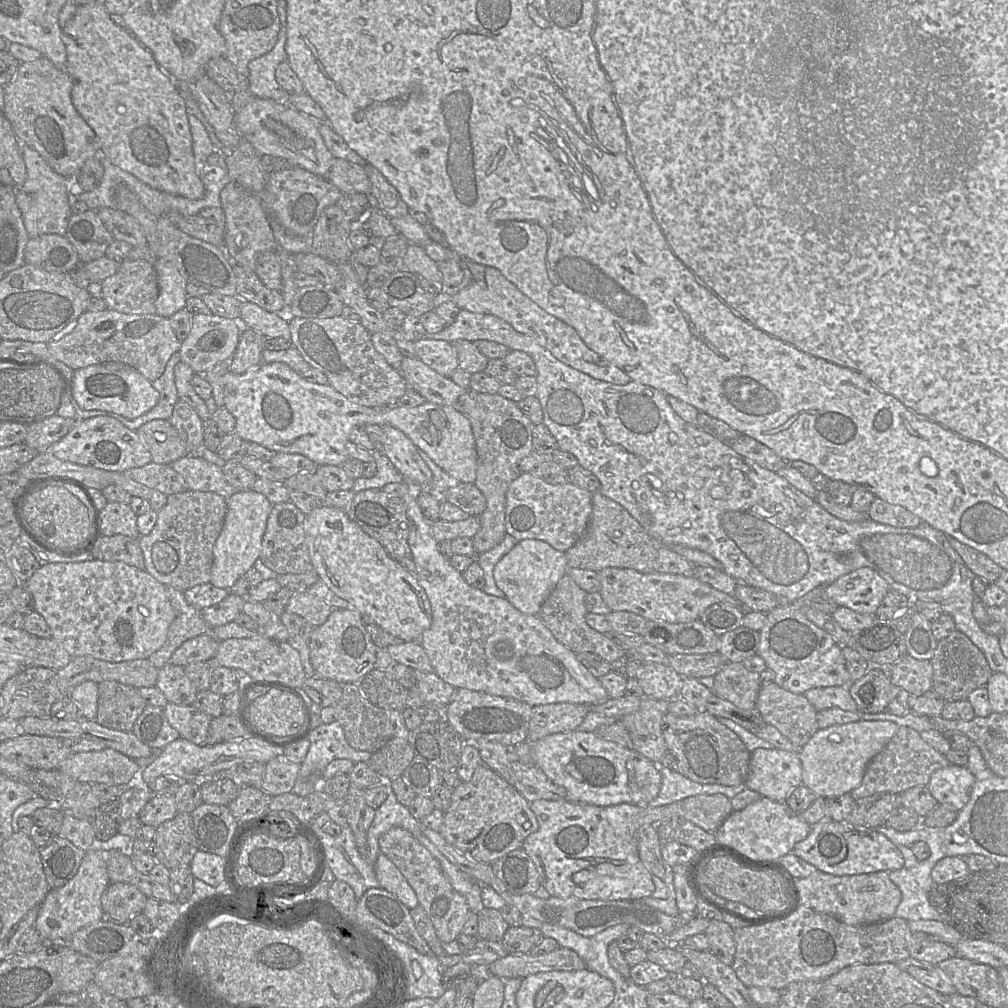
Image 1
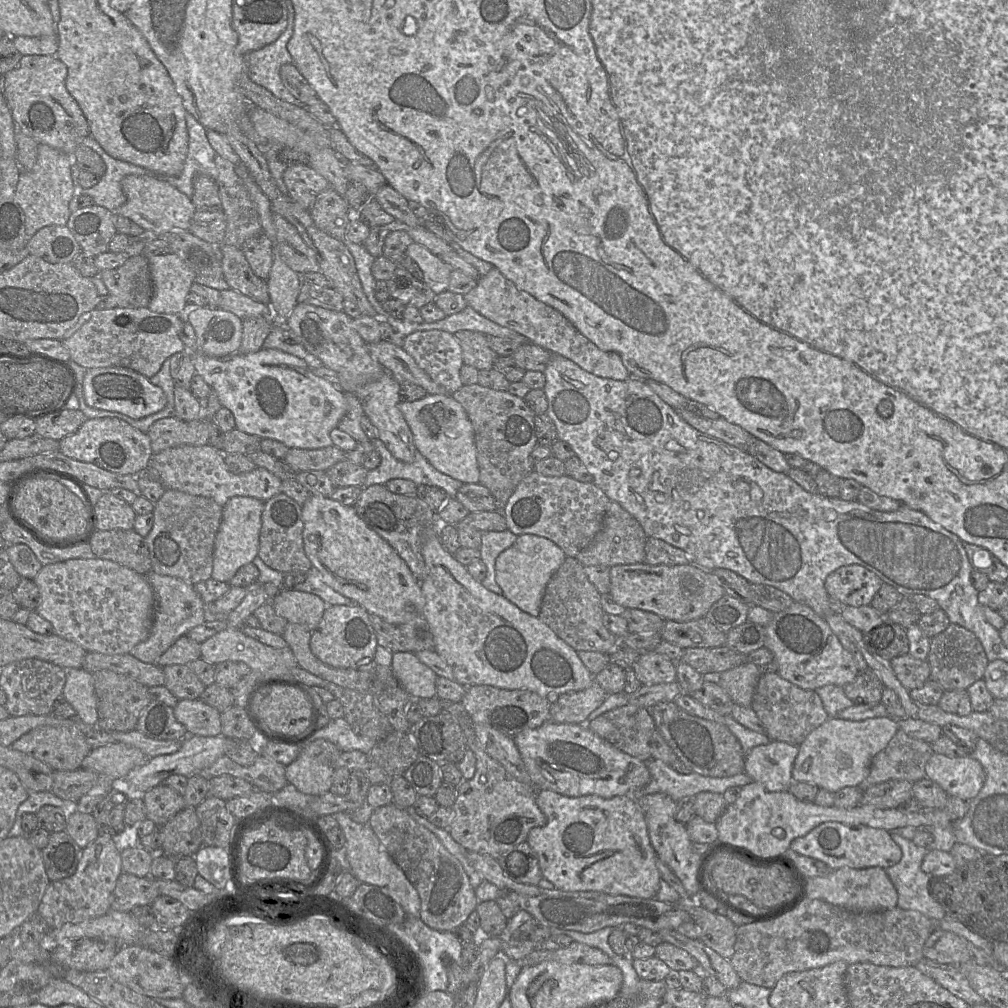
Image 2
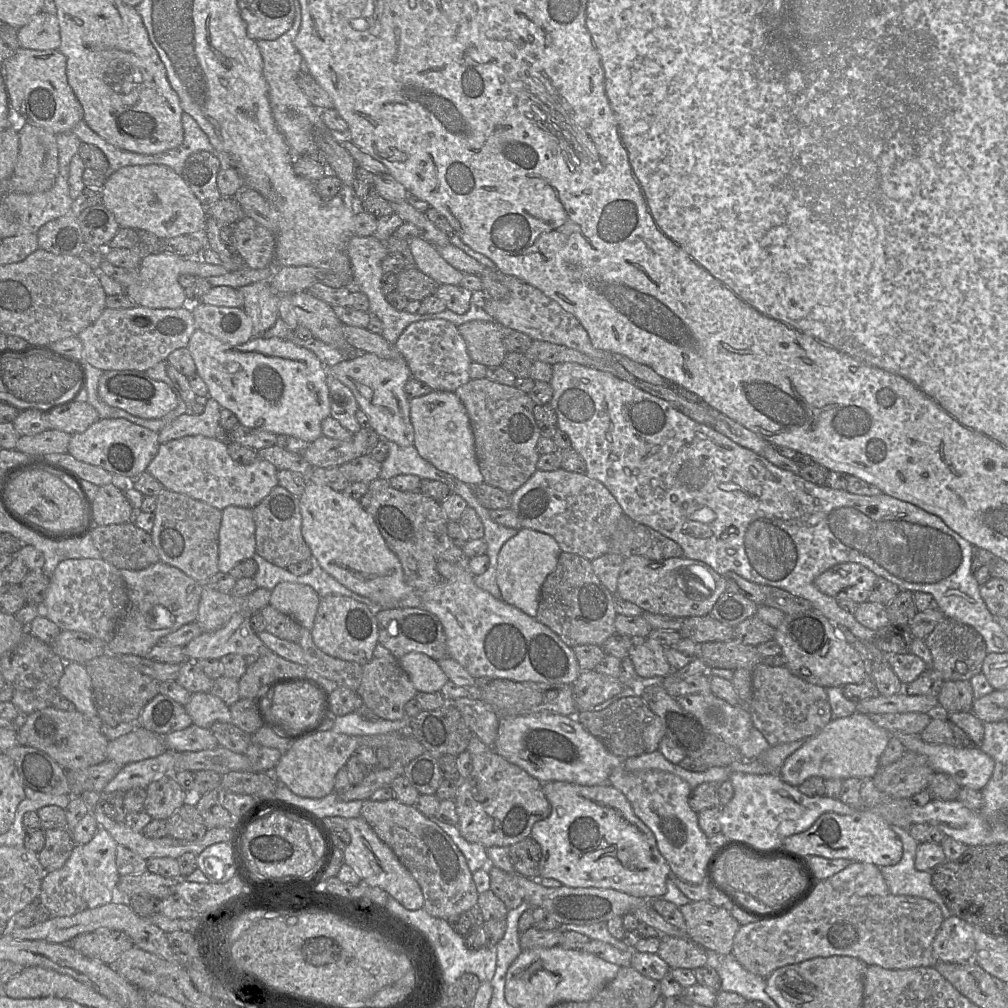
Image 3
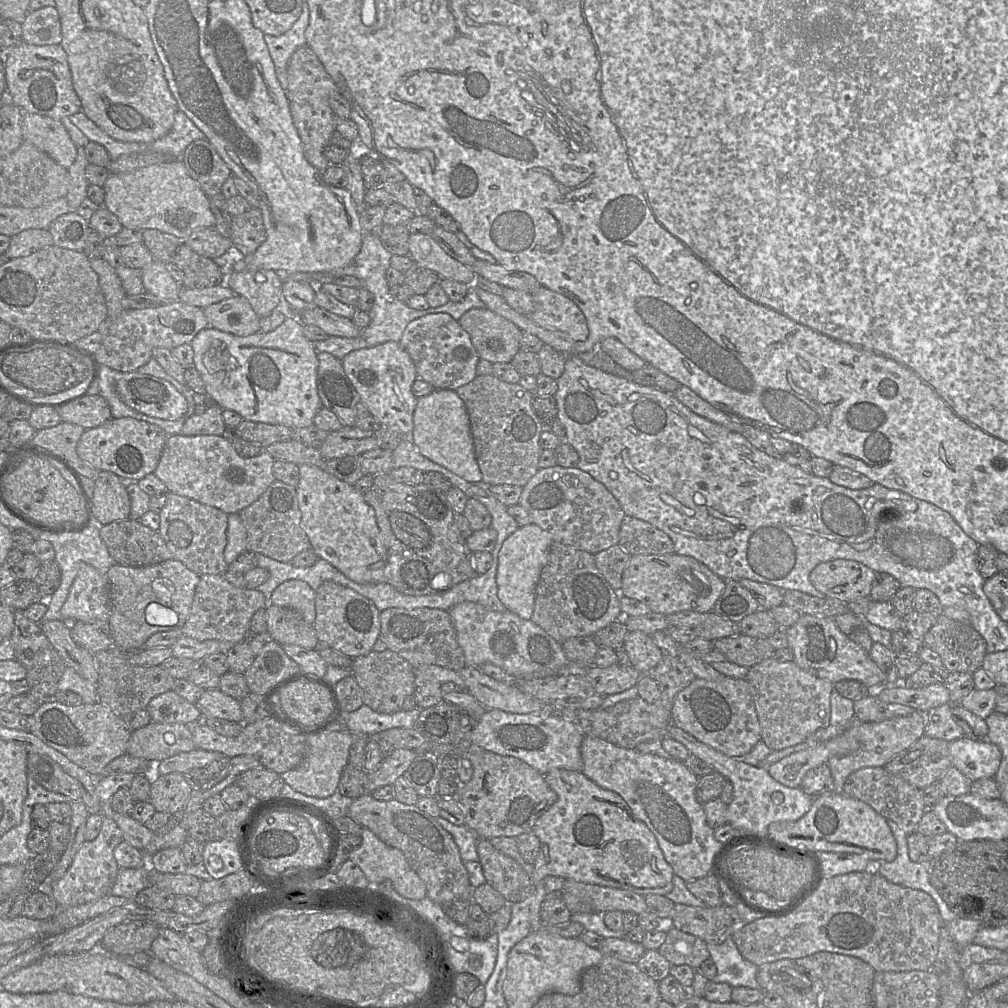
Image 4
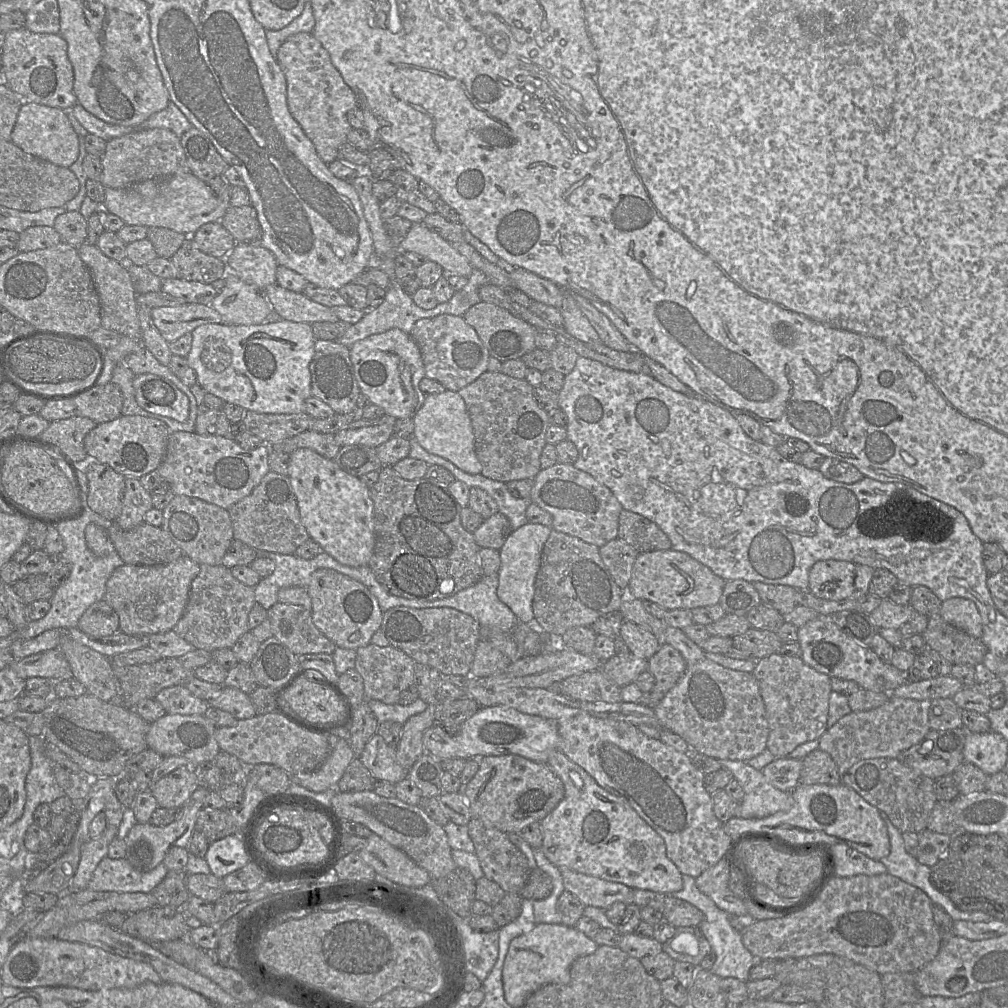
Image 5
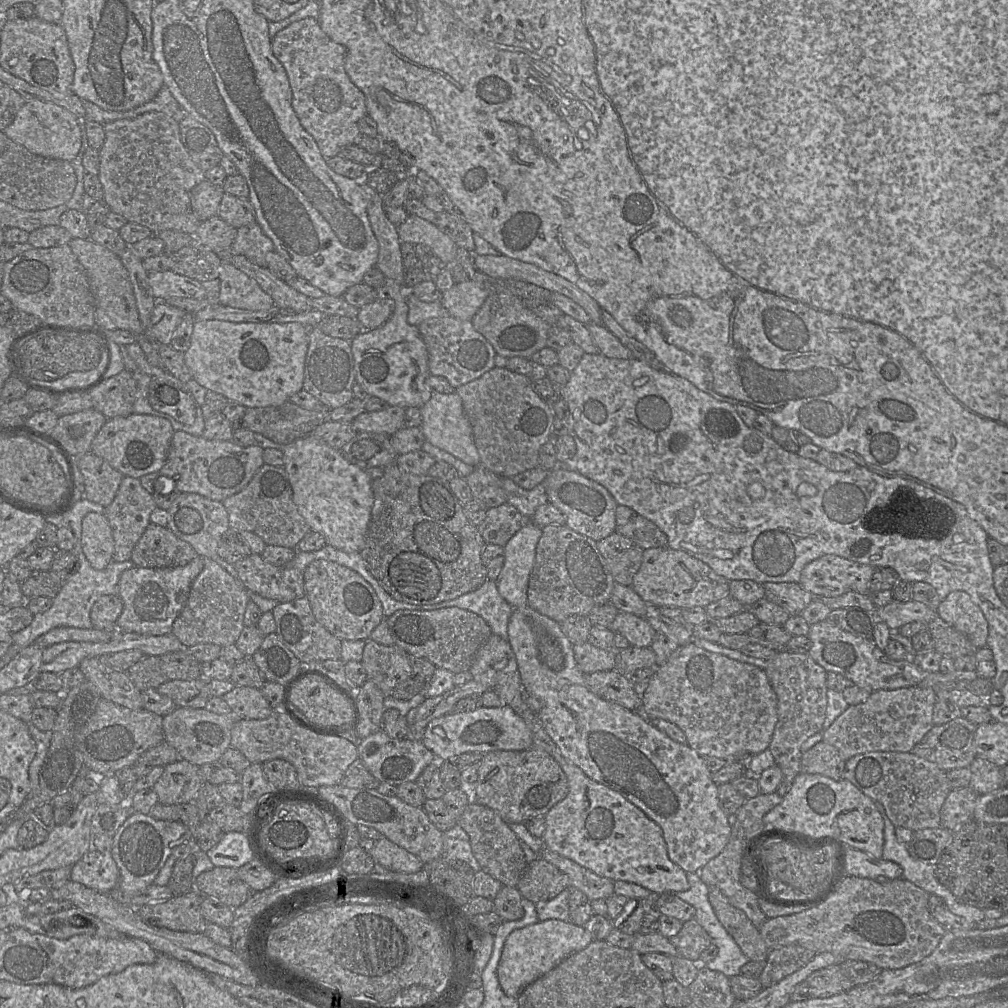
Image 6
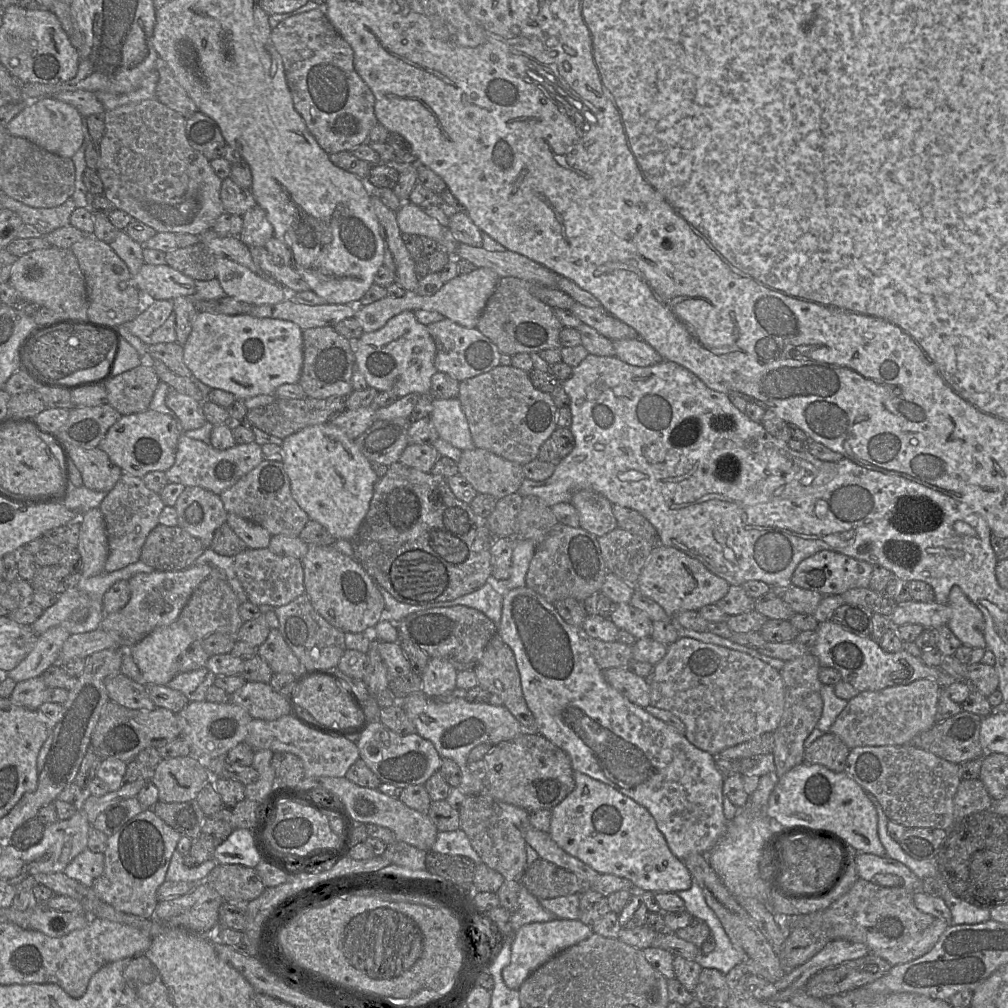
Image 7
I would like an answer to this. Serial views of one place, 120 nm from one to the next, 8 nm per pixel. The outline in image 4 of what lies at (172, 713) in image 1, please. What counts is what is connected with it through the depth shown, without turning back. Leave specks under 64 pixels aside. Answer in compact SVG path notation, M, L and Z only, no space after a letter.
M219 688L204 690L195 704L202 718L243 722L240 701L223 693Z

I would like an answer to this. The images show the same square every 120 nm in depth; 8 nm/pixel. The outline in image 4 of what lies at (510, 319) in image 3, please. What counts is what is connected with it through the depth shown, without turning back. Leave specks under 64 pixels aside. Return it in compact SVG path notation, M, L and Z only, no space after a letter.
M545 287L531 294L533 311L525 315L538 326L560 338L586 341L589 329L580 308L566 296Z

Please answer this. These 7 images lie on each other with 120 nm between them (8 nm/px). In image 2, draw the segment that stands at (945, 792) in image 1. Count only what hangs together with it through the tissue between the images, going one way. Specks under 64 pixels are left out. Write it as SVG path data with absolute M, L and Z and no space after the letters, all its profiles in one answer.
M933 753L925 766L926 777L941 786L950 797L974 799L986 780L981 763L970 754L950 758Z

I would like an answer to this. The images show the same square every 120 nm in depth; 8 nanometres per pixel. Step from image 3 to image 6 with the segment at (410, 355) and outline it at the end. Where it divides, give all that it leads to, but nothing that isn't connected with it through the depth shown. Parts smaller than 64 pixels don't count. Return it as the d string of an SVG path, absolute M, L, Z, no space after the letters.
M452 316L430 318L420 323L418 329L428 351L430 374L445 377L454 388L480 378L495 367L497 353L474 328L472 321L461 321Z

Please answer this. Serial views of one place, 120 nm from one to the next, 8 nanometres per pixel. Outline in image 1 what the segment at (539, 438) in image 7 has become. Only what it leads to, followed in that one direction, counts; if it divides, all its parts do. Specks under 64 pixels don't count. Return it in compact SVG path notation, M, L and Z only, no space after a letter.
M465 390L458 399L458 409L471 423L477 451L477 471L474 484L486 499L486 509L479 515L480 529L473 536L475 556L500 544L505 535L506 496L510 484L520 476L520 461L530 455L533 425L517 403L497 394Z

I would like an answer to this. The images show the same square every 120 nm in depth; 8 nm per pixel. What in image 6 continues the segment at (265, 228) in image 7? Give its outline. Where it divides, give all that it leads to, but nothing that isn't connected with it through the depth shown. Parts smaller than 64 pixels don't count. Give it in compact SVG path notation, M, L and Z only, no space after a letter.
M257 222L237 229L230 252L243 255L252 263L267 267L267 254L275 250L272 240L263 232Z

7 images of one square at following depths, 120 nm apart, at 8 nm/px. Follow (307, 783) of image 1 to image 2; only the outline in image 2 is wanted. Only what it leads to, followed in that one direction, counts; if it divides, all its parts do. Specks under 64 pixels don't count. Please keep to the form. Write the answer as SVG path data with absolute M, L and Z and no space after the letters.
M343 717L330 720L323 728L316 728L306 744L318 738L333 742L341 751L359 750L365 754L368 754L377 742L355 734Z

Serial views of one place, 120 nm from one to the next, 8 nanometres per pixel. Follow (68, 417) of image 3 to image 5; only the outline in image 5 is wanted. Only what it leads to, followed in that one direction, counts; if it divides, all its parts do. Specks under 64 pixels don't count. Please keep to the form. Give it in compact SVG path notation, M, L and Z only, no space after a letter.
M113 382L97 385L74 398L76 416L91 419L97 424L109 422L122 415L123 394Z

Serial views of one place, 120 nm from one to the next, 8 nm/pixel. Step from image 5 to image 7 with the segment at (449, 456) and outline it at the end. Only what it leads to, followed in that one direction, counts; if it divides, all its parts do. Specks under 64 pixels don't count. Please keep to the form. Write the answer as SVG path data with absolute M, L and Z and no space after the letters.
M458 398L434 399L430 418L442 440L462 451L476 448Z

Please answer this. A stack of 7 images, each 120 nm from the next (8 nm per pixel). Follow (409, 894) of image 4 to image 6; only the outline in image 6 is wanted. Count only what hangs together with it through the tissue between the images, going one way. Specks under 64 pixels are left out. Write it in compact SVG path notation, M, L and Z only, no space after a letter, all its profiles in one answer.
M385 836L378 839L368 853L376 863L390 871L416 873L424 865L417 856L396 845Z

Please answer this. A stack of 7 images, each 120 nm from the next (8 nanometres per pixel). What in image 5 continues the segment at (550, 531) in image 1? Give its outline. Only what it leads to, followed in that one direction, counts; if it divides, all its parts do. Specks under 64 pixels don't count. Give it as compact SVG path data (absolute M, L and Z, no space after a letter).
M556 463L542 469L534 479L530 499L552 516L552 529L599 548L618 538L619 517L623 507L611 490L589 473L575 468L573 464Z

